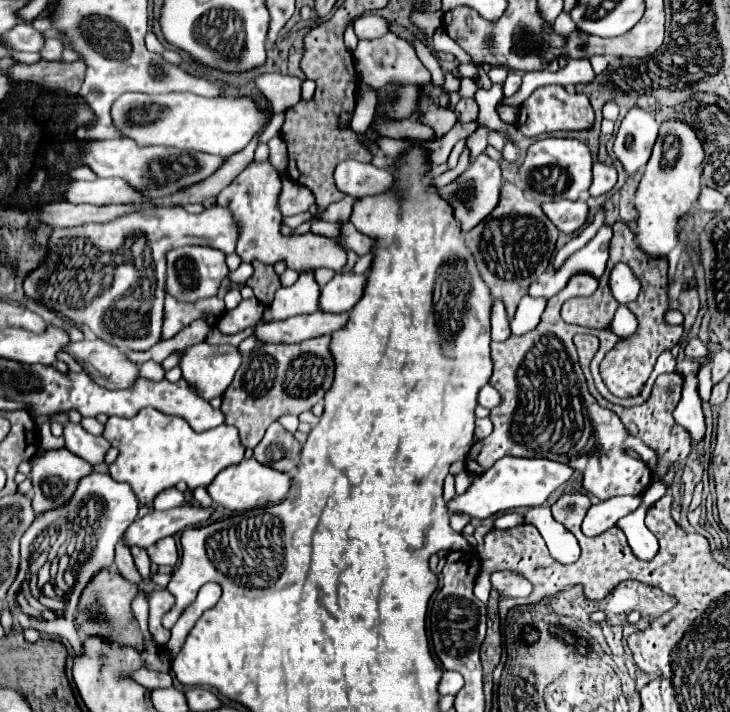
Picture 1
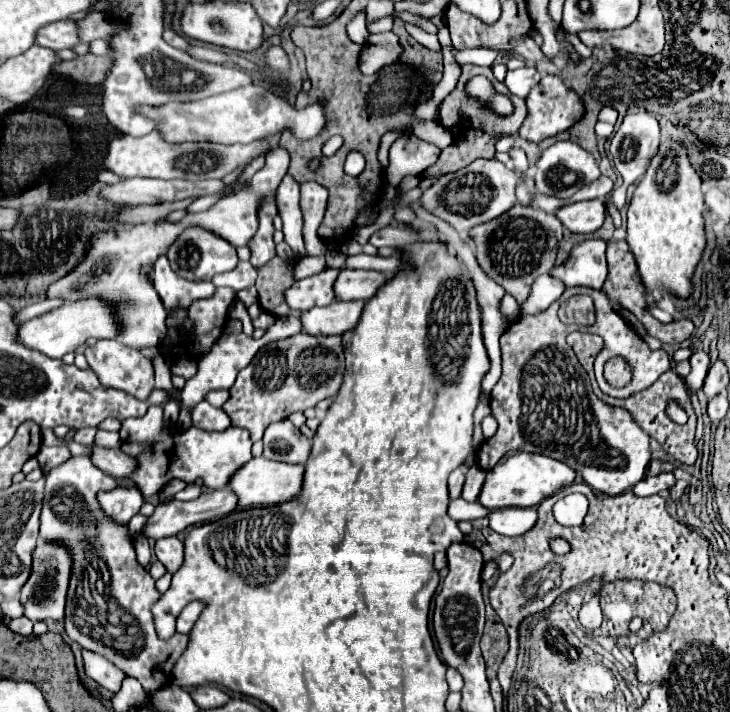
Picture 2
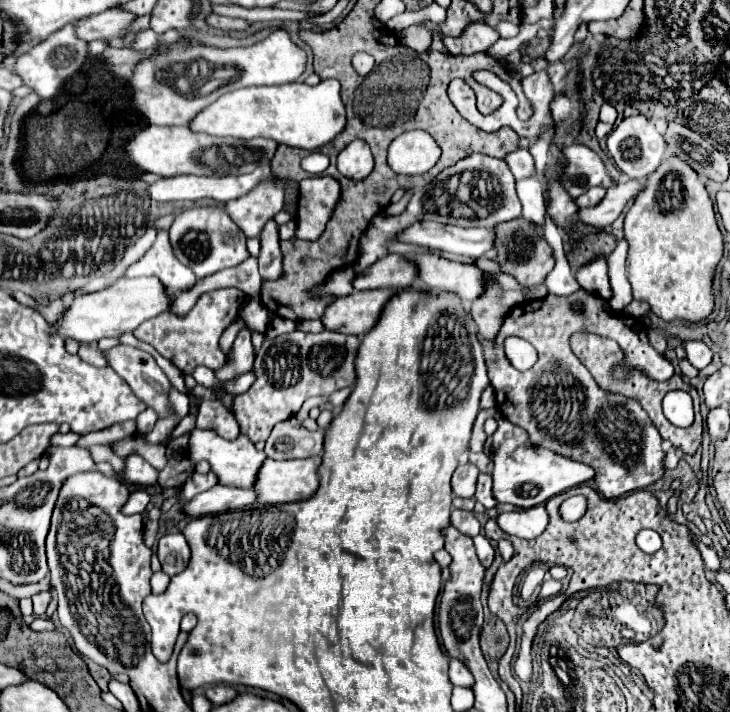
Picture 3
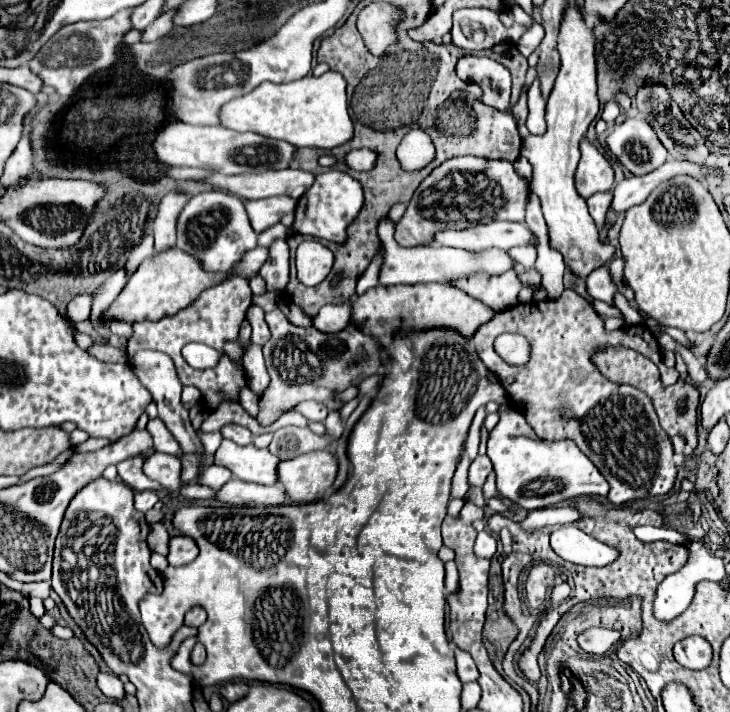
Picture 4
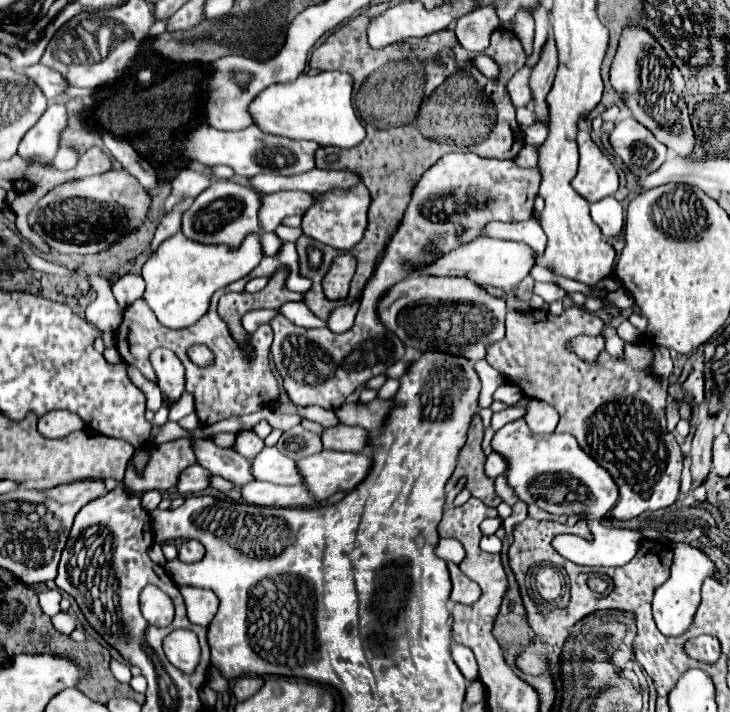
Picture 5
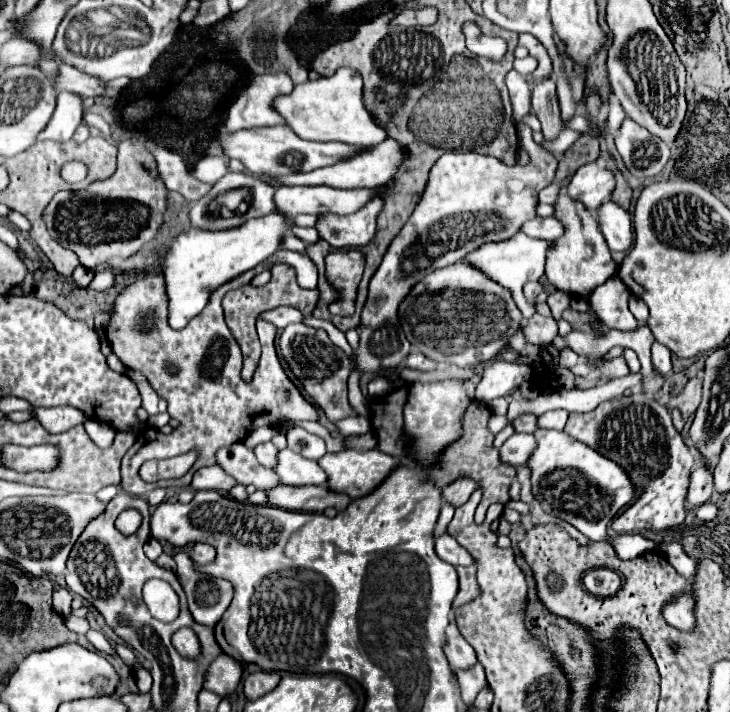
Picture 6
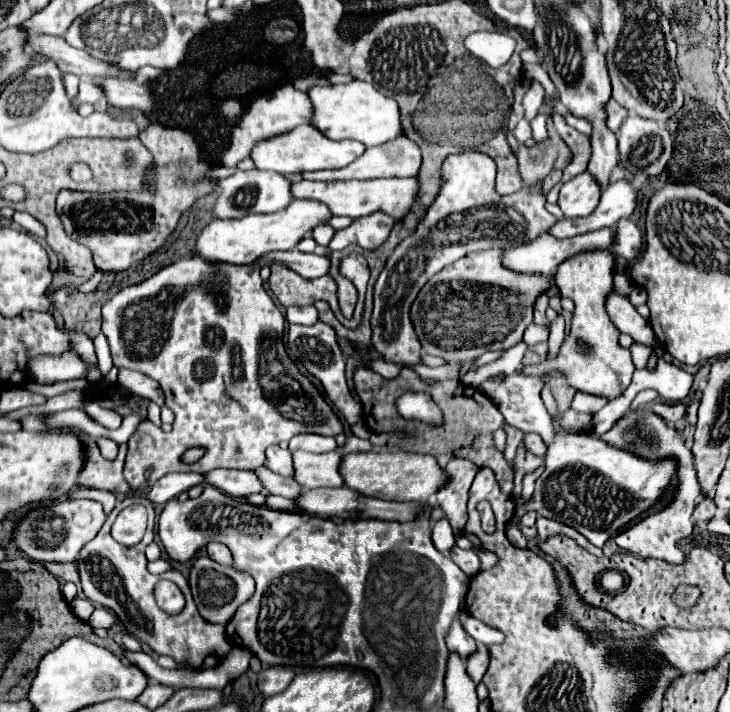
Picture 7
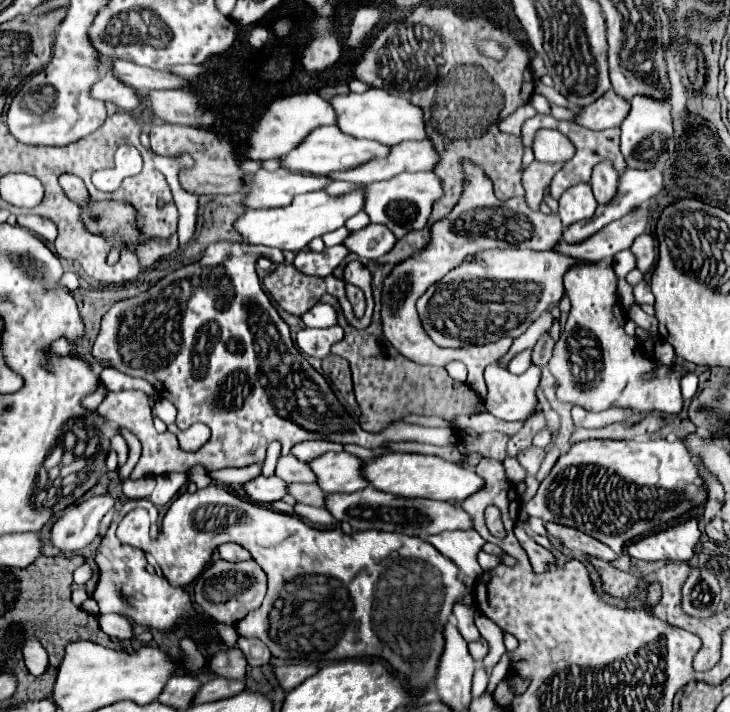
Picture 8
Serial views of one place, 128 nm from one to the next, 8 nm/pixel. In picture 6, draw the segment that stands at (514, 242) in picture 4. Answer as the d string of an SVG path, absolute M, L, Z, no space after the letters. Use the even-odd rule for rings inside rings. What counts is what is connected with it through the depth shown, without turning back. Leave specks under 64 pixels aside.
M534 218L530 222L526 222L522 226L522 230L526 236L538 238L538 240L556 240L558 236L562 236L562 224L556 218Z

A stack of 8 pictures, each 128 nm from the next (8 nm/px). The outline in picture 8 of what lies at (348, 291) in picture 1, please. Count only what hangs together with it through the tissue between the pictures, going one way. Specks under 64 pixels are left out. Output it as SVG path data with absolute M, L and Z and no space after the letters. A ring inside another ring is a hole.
M642 206L636 208L636 212L630 212L628 216L604 226L588 240L582 240L578 244L568 244L560 240L552 250L562 256L570 256L578 262L612 260L616 252L632 246L632 240L644 232L646 222L648 222L648 208Z

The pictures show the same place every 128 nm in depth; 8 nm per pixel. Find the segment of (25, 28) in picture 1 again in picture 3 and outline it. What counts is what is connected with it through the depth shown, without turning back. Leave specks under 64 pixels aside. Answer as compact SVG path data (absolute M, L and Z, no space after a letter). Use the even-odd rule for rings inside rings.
M106 10L96 16L82 18L74 22L76 36L84 42L88 42L88 56L97 58L100 52L108 48L108 45L100 38L116 38L116 34L126 28L136 16L122 12L122 10Z

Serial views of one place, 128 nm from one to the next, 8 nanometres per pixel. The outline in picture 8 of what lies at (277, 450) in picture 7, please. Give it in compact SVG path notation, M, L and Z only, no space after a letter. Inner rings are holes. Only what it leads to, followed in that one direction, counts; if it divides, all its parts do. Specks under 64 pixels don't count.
M292 454L278 458L276 476L282 478L284 482L316 482L316 476L312 476L312 470L304 462L296 460L296 456Z

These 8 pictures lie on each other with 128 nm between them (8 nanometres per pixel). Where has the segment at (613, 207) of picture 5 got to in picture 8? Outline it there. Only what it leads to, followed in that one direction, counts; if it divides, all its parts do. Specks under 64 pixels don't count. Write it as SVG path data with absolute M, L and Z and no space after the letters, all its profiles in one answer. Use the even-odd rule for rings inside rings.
M642 234L634 240L634 244L630 246L630 252L636 256L636 268L646 274L654 260L656 260L656 246L654 246L654 238L650 234Z

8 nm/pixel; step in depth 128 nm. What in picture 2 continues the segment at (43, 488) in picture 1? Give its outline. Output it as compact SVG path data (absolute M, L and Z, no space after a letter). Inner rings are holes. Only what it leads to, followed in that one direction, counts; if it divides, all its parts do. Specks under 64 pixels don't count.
M86 456L70 458L44 474L44 504L40 514L42 540L64 542L72 552L72 580L68 590L64 628L82 648L102 654L128 676L140 680L148 694L170 682L170 670L188 644L186 634L162 640L152 622L152 604L162 596L152 576L136 562L128 528L116 528L100 512L96 492L114 488L116 478L100 472ZM106 570L110 586L106 592Z

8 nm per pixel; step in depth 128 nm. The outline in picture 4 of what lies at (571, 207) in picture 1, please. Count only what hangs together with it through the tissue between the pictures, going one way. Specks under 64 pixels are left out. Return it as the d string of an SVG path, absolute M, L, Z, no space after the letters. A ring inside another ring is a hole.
M666 162L658 170L644 174L644 176L630 176L624 178L616 188L614 188L614 198L612 198L612 210L614 212L626 212L628 208L642 204L648 194L664 180L678 176L678 174L688 174L694 178L702 178L706 174L714 174L712 168L698 166L692 162Z

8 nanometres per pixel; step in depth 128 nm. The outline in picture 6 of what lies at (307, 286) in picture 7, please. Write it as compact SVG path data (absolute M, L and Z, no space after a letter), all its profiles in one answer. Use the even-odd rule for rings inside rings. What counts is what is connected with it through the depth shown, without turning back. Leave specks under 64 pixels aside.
M274 264L272 266L272 280L262 286L262 288L252 288L252 286L242 286L238 290L230 290L224 300L222 300L222 308L224 308L224 316L226 316L226 324L234 336L234 340L238 342L242 354L244 354L244 366L242 366L242 378L246 382L252 380L254 370L258 366L260 360L260 340L258 339L256 327L256 316L258 312L276 308L276 306L294 306L298 308L304 316L312 314L314 306L318 302L318 290L304 290L296 284L296 276L294 276L294 268L288 264Z

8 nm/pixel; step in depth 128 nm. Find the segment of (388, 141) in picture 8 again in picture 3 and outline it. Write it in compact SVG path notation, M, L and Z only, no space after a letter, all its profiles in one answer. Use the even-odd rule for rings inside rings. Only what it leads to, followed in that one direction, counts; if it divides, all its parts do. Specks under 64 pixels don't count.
M322 80L316 86L306 86L304 82L292 82L292 84L280 84L280 86L250 86L250 88L240 88L240 90L222 94L216 102L200 110L190 120L188 128L192 132L206 132L210 136L230 136L230 138L242 138L242 140L264 136L264 138L276 140L278 144L314 150L330 142L336 134L340 134L340 130L344 128L344 120L346 120L346 112L340 100L340 82Z

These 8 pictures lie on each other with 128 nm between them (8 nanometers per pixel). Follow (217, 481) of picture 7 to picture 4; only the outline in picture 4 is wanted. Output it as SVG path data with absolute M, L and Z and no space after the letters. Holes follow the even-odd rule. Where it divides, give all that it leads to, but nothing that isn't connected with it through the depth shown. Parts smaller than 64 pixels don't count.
M152 454L144 462L144 474L168 490L180 488L180 458L172 454Z

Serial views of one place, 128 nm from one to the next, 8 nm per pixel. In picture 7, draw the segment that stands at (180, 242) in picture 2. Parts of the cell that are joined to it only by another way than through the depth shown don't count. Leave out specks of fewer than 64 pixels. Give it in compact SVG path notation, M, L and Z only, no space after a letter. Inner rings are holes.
M238 170L236 174L224 178L216 186L216 202L212 206L212 216L220 220L242 218L246 214L270 214L286 208L292 202L290 182L276 172L260 172L260 170Z

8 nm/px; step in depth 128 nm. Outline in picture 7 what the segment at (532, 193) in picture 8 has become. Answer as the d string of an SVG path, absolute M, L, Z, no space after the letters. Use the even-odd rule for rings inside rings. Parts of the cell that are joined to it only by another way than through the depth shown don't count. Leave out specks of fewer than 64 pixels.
M548 118L546 126L548 126L548 140L530 148L521 145L516 150L522 180L528 186L540 184L554 168L564 168L572 158L572 152L568 150L564 140L558 136L552 124L552 118Z

